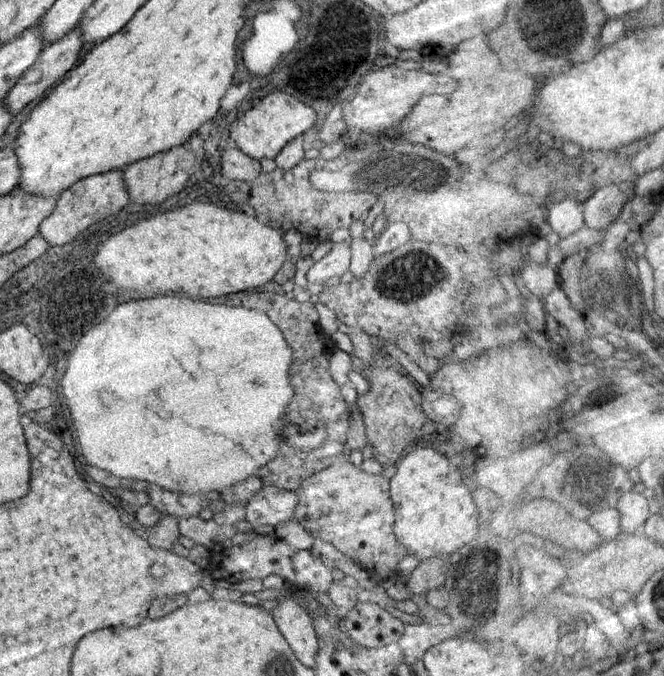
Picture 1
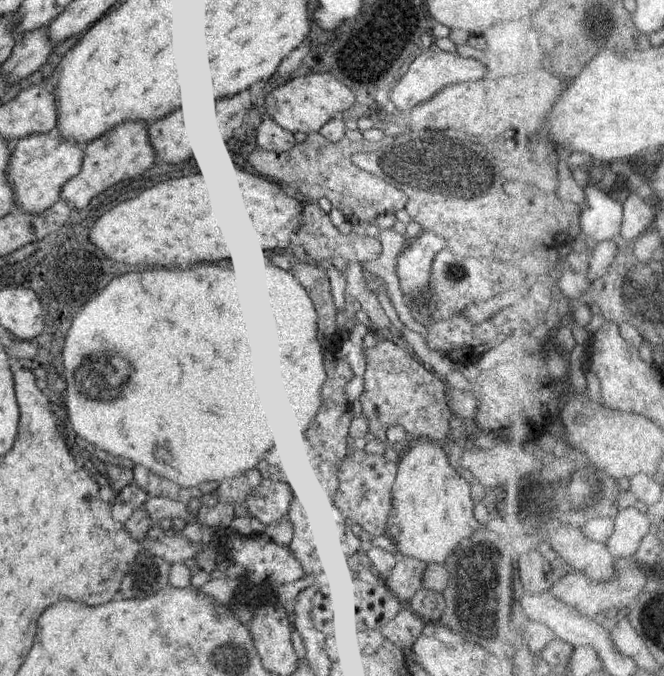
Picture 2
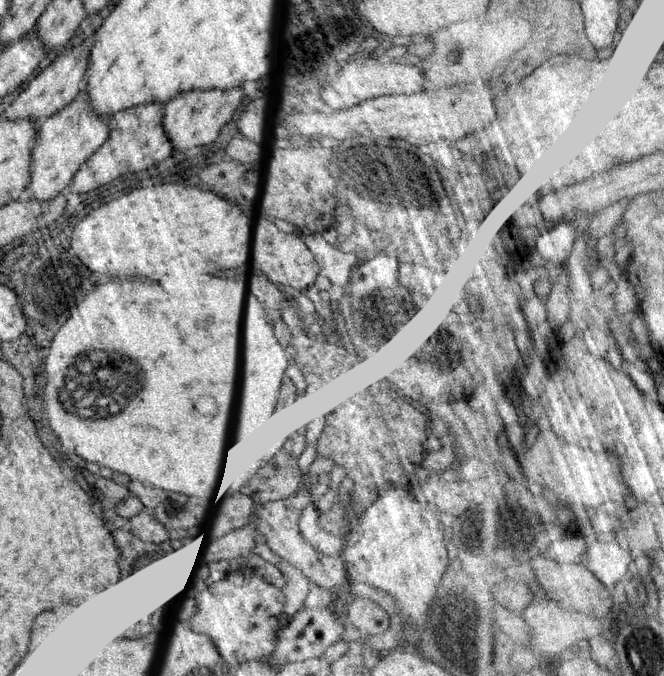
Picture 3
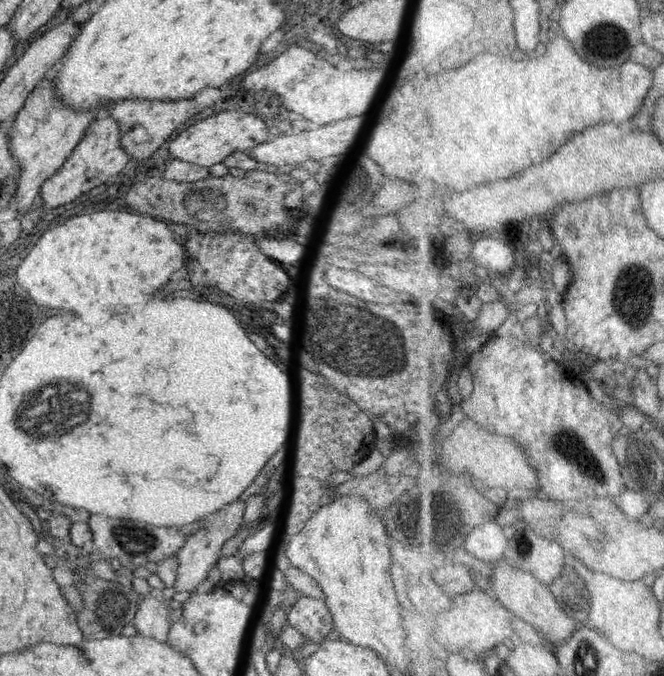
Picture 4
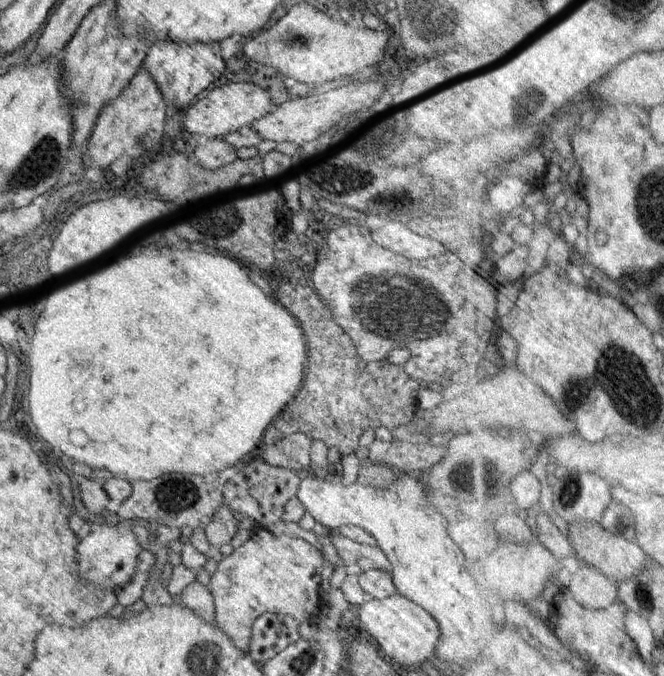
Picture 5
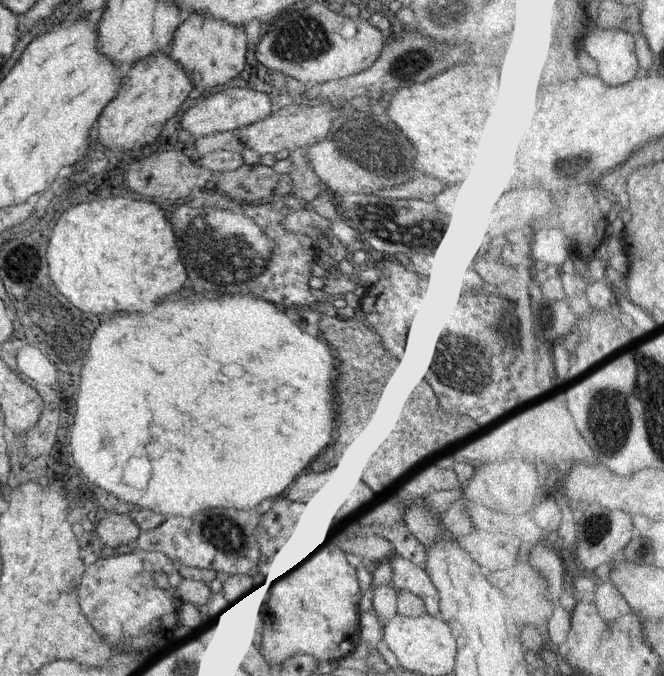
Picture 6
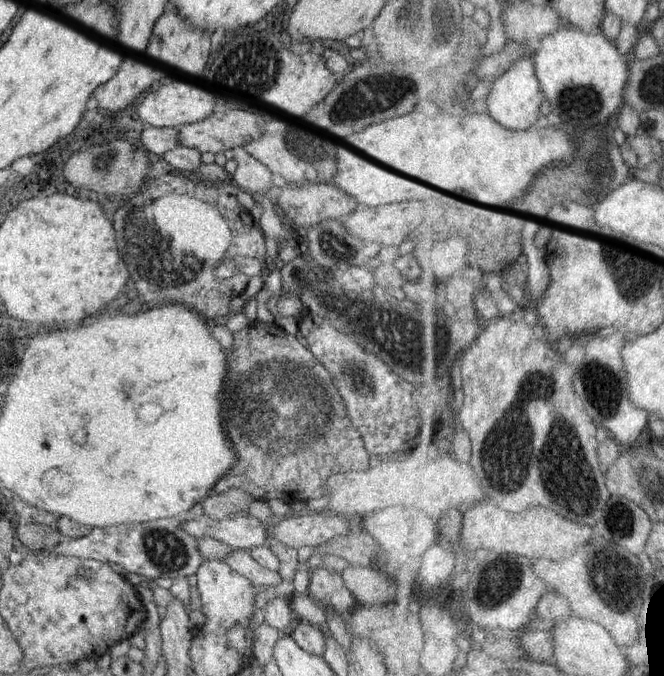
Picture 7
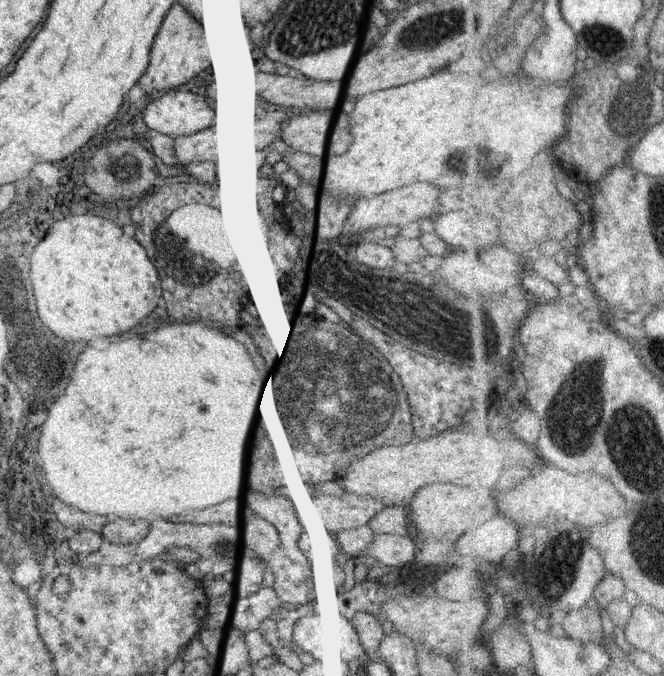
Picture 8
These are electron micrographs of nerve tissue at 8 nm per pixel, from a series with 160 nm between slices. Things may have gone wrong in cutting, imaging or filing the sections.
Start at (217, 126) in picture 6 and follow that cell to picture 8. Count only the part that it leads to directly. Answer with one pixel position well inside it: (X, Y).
(178, 114)

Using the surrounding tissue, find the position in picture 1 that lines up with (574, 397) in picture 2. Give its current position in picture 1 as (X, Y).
(557, 394)

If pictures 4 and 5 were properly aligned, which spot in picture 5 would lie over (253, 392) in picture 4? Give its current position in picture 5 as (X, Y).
(262, 336)

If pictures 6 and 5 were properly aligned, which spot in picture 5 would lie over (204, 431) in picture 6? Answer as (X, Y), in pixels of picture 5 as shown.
(162, 402)

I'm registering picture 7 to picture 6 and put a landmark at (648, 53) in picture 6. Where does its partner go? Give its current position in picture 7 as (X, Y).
(555, 95)

